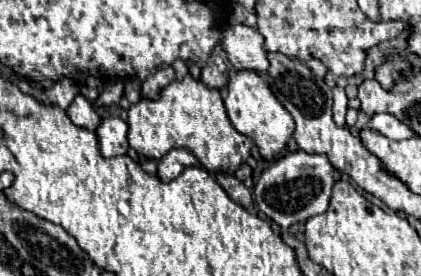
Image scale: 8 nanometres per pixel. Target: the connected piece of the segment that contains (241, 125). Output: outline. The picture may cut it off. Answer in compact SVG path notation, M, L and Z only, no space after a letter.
M239 71L235 77L229 79L225 109L227 109L227 115L233 123L233 127L239 133L243 133L255 141L255 145L259 147L259 153L265 161L273 161L275 155L279 155L287 147L287 141L291 139L291 135L295 131L293 117L277 101L277 97L271 93L271 89L263 81L263 77L255 71Z

